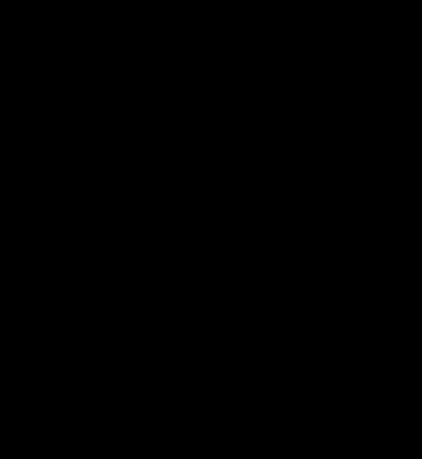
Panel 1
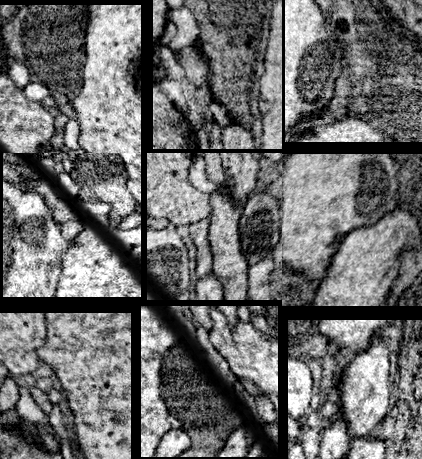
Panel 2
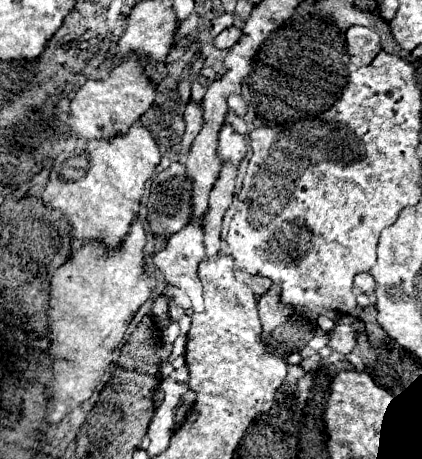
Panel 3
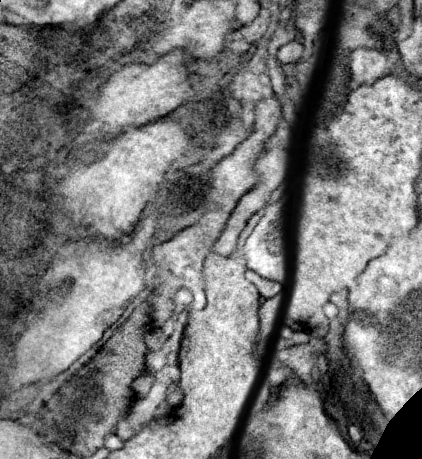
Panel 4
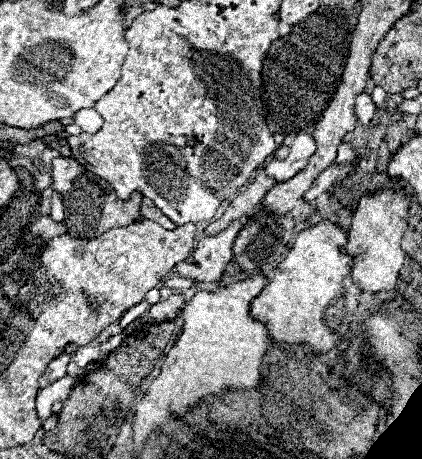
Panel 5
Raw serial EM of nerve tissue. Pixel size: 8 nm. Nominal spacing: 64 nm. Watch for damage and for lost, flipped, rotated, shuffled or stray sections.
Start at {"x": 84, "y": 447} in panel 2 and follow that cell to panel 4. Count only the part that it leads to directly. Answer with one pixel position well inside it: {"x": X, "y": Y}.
{"x": 334, "y": 194}

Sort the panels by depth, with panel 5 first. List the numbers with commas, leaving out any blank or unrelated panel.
5, 3, 4, 2

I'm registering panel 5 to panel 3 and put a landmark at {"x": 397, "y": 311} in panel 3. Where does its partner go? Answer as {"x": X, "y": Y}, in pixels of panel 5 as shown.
{"x": 47, "y": 109}

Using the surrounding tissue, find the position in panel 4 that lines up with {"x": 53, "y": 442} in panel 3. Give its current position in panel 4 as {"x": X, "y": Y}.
{"x": 20, "y": 400}

